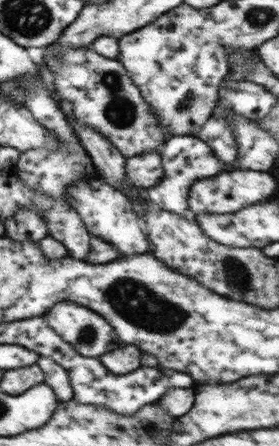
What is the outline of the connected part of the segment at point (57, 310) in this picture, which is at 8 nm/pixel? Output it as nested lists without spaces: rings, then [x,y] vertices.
[[[69,299],[59,301],[49,312],[46,312],[42,317],[46,320],[47,326],[53,330],[75,349],[75,352],[80,356],[90,358],[100,358],[107,352],[119,349],[123,346],[119,342],[119,337],[116,335],[116,330],[103,318],[99,313],[92,311],[86,306],[78,305],[76,302],[71,302]]]

